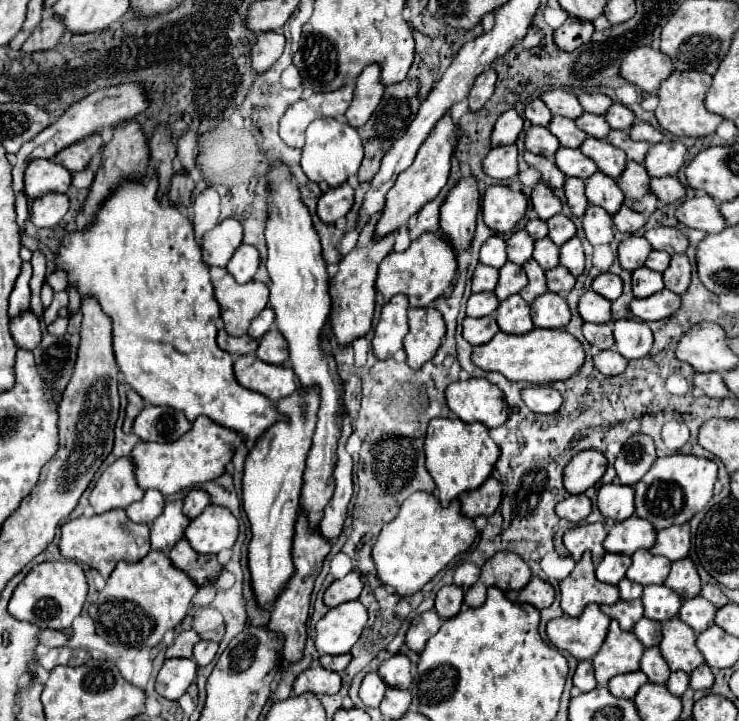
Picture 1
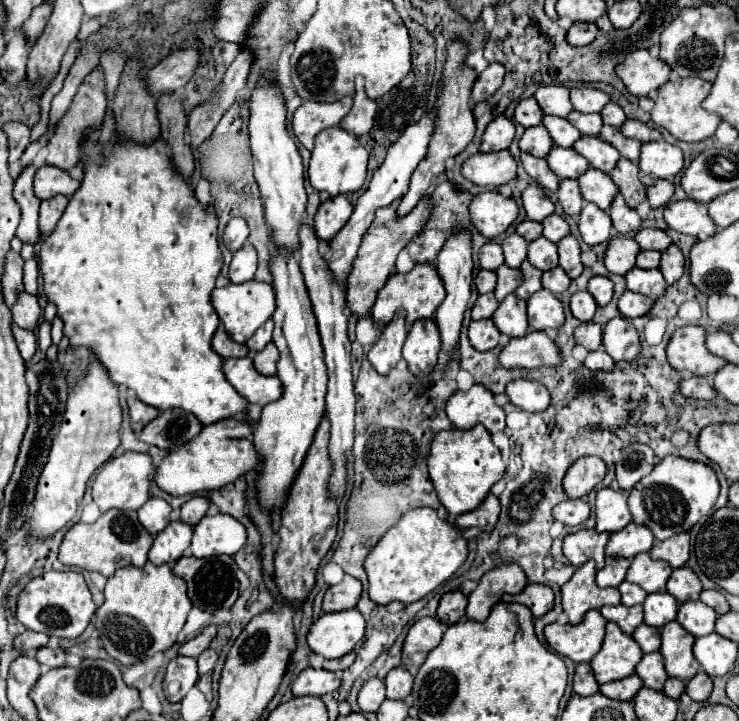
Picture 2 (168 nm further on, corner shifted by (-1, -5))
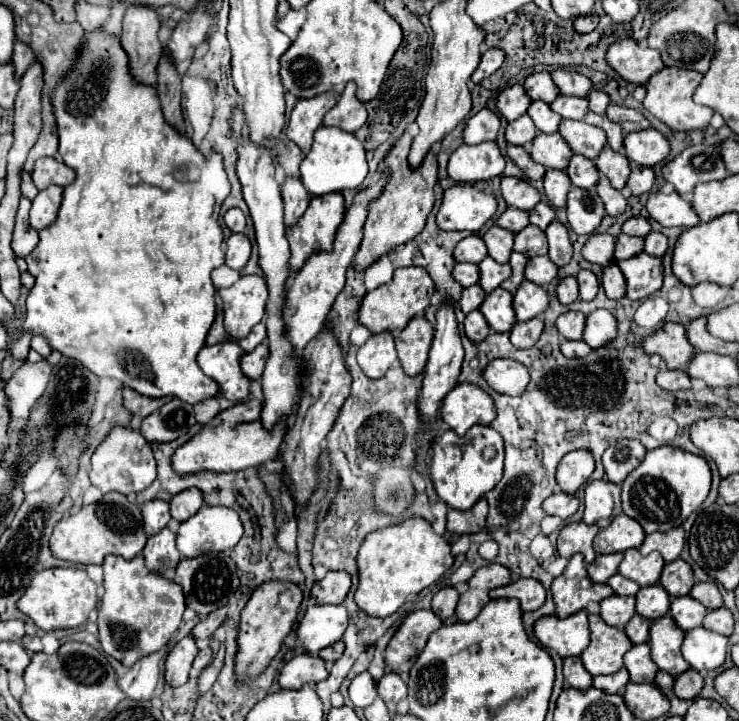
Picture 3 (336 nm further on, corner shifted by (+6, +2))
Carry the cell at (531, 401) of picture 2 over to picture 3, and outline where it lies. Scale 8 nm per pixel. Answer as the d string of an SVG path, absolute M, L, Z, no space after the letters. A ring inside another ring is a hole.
M492 359L482 369L482 377L494 391L504 395L524 393L526 385L530 383L528 369L514 359Z

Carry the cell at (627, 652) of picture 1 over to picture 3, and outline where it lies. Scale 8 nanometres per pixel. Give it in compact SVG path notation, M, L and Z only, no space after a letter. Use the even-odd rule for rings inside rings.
M588 615L588 621L590 645L580 659L590 675L610 675L622 667L622 657L632 647L632 641L622 629L606 625L600 615Z

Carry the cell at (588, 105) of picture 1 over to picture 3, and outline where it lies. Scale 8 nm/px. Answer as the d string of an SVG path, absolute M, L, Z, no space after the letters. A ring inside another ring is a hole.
M554 69L554 71L550 71L550 75L562 95L586 97L586 93L592 87L592 81L574 69Z

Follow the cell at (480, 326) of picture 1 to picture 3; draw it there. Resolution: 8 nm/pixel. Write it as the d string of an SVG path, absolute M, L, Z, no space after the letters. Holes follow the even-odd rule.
M478 309L466 315L466 319L464 319L464 333L474 343L480 343L480 341L484 341L490 335L490 327L488 327L486 319L482 317L482 313Z

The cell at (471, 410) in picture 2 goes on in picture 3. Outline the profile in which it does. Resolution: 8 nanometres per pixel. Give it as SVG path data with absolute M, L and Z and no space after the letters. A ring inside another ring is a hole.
M460 383L442 401L442 419L464 435L472 425L490 425L496 417L492 397L480 387Z

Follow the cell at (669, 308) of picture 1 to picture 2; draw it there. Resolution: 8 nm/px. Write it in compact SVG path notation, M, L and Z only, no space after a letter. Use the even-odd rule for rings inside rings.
M625 292L619 298L619 312L625 318L639 318L639 316L647 316L653 308L653 300L649 300L647 296L635 294L635 292Z

